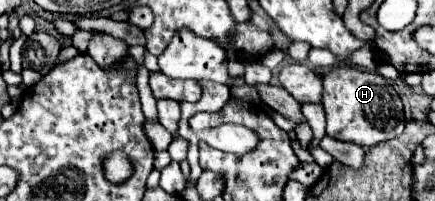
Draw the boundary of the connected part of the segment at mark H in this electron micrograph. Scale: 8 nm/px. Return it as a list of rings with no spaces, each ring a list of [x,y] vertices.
[[[348,66],[334,68],[322,80],[322,106],[326,112],[326,134],[340,142],[370,148],[398,138],[404,132],[402,100],[388,80],[376,72],[364,72]]]

